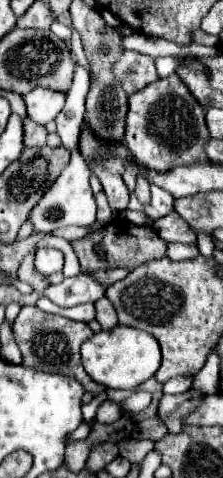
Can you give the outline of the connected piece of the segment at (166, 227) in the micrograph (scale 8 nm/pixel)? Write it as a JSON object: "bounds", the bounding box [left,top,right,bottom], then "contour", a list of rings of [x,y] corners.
{"bounds":[152,212,196,244],"contour":[[[170,212],[168,216],[158,218],[152,226],[158,232],[158,236],[162,236],[166,242],[182,242],[182,244],[196,242],[196,234],[192,232],[192,228],[188,228],[186,220],[178,216],[178,212]]]}

